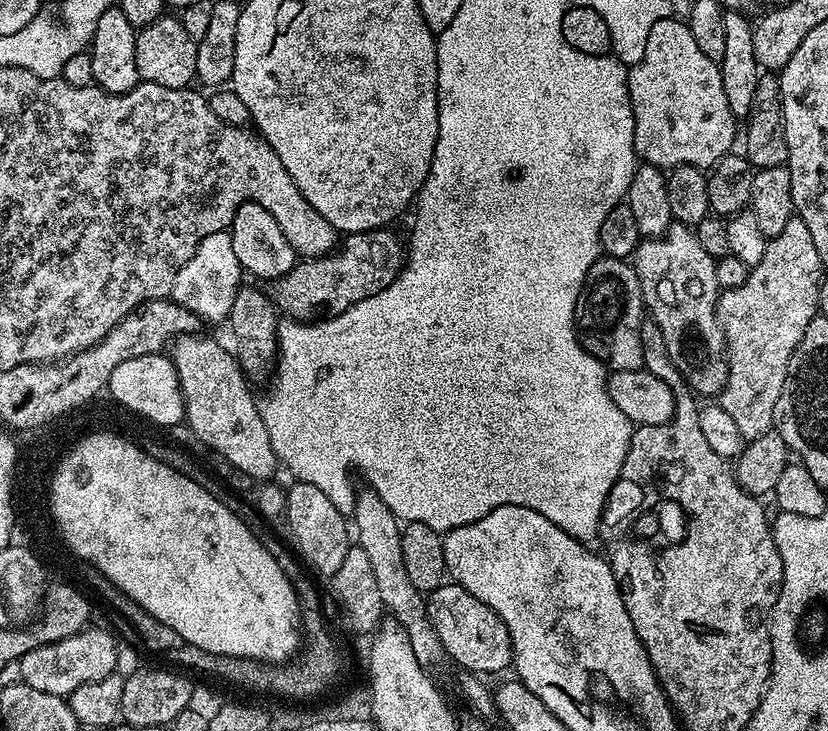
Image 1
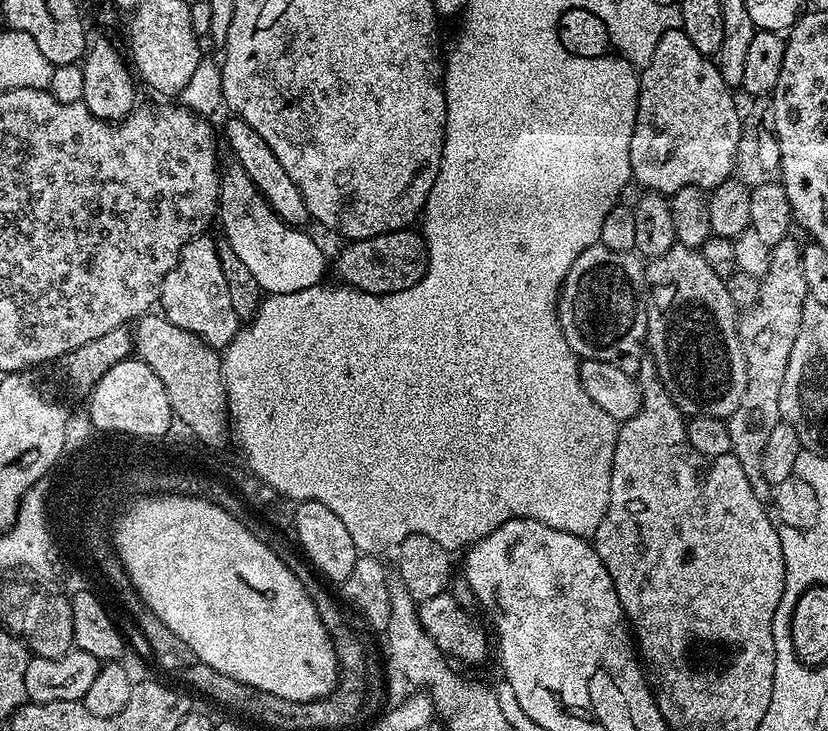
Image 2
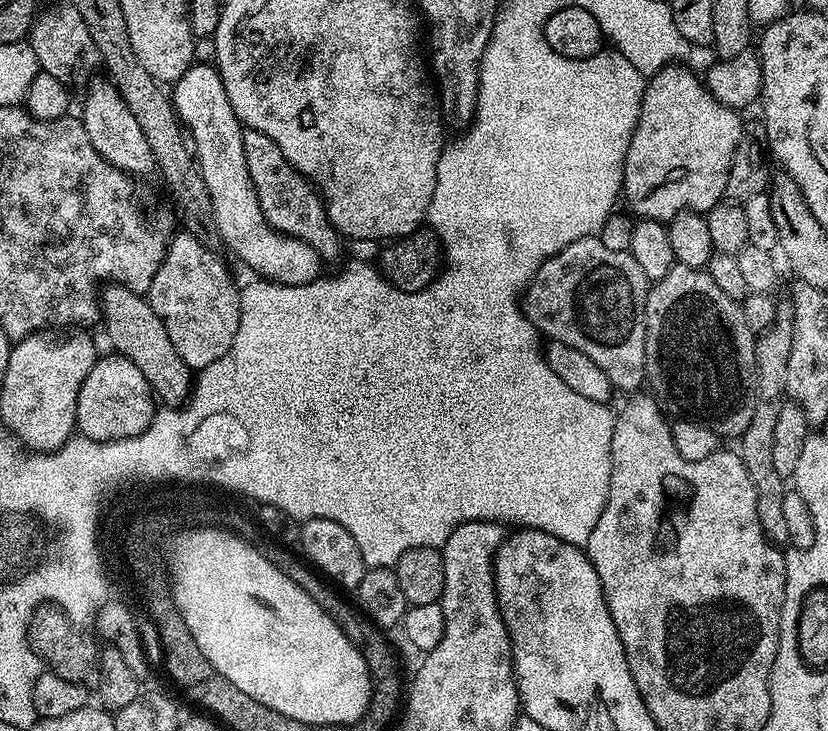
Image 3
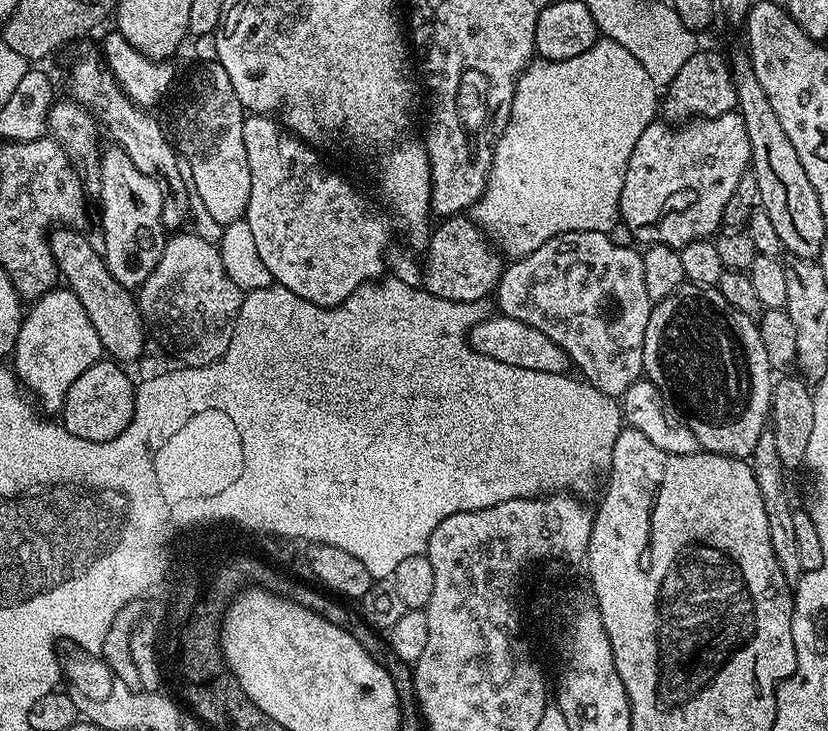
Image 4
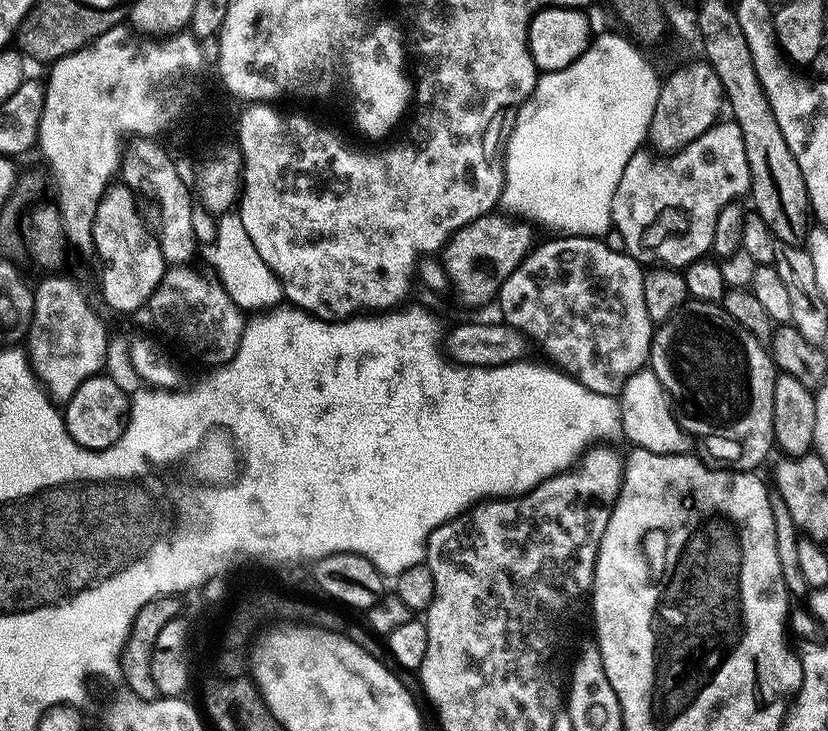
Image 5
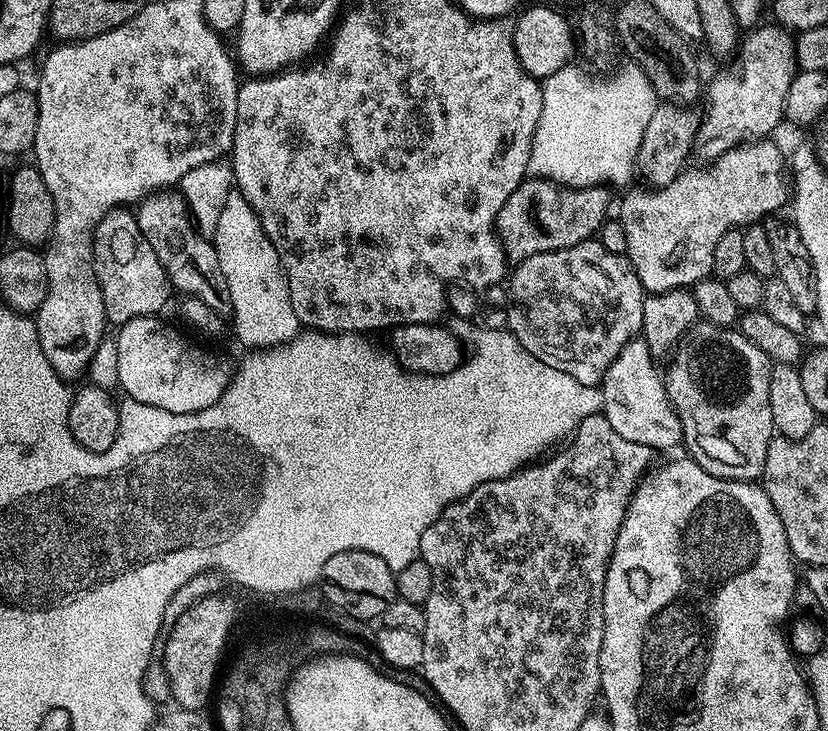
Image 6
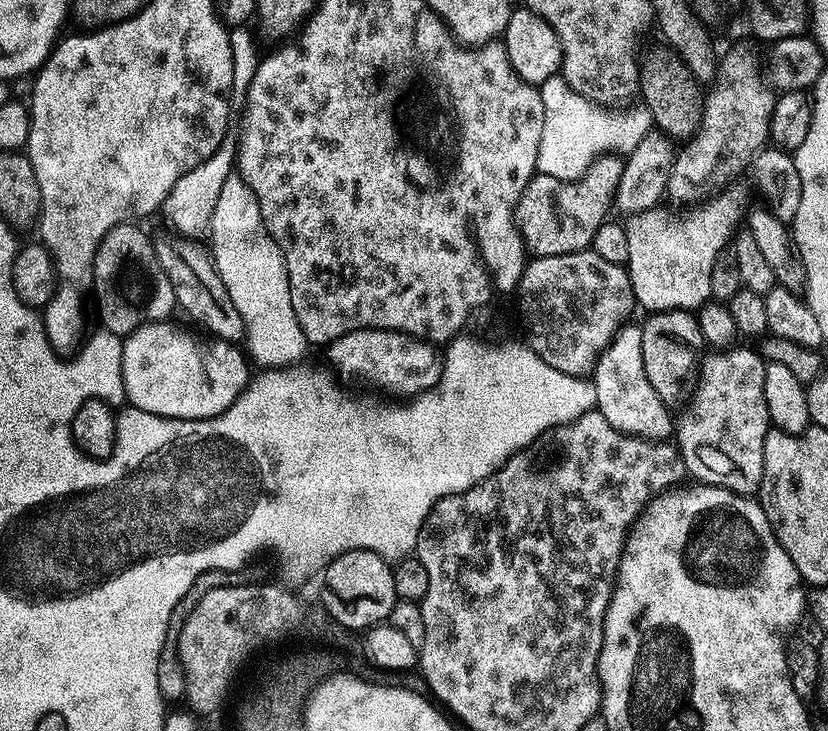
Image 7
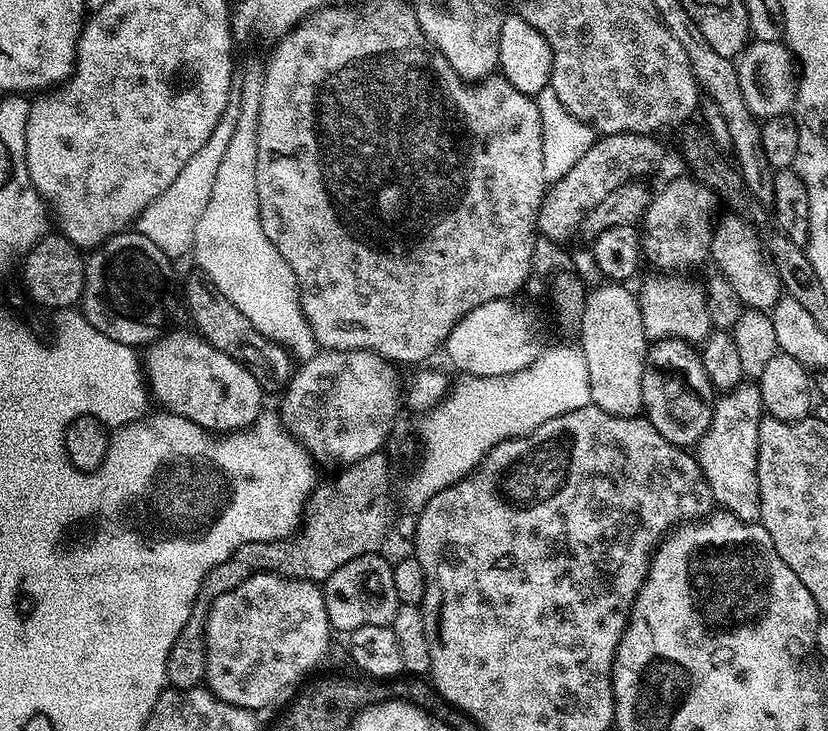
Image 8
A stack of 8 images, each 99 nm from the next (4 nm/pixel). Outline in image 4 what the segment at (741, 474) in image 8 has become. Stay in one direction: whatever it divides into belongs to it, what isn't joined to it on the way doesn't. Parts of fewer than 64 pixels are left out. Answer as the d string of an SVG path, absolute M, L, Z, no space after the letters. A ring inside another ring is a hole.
M686 282L674 294L653 303L644 335L644 376L661 396L680 407L681 417L689 416L684 417L688 429L705 453L712 452L713 457L751 457L770 420L774 369L770 358L766 358L757 321L742 310L734 310L722 298L719 287L703 288Z

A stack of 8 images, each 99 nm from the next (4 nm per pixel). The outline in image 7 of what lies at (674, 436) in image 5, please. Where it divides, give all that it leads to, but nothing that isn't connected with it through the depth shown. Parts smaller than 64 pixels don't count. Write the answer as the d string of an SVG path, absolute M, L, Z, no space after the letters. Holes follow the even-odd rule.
M634 322L625 323L619 329L616 336L609 341L607 348L596 359L594 369L594 383L596 385L596 408L619 432L625 432L628 436L642 436L653 440L668 440L674 432L674 418L668 414L669 407L665 405L658 394L654 394L654 386L646 378L646 370L642 360L642 334L640 324Z

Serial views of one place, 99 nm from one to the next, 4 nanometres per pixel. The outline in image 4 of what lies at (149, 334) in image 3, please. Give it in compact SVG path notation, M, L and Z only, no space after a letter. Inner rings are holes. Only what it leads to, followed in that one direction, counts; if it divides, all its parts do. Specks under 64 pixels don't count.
M81 234L76 240L53 240L49 236L48 245L63 283L71 288L78 302L82 302L82 310L86 310L90 322L94 322L101 349L120 362L138 359L144 352L146 321L140 315L137 297L129 289L123 288L114 278L114 274L110 274L104 264L103 255L88 245L87 235Z

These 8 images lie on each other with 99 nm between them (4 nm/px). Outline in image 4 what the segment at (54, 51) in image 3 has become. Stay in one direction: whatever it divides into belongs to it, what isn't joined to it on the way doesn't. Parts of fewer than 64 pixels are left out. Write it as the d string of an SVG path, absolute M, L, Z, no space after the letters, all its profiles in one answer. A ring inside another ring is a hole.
M99 55L96 56L88 56L81 64L73 66L72 73L68 76L68 88L72 91L69 92L71 99L88 109L103 127L105 124L112 131L112 136L116 139L113 141L123 149L130 158L130 162L134 162L134 166L138 170L142 170L142 174L155 176L164 185L170 198L164 201L162 222L165 229L179 229L181 227L179 224L188 216L190 184L179 173L177 149L174 147L173 141L172 144L168 141L168 136L160 129L159 122L148 113L151 111L141 110L133 104L132 99L125 94L123 88L113 78L107 63L102 62Z

